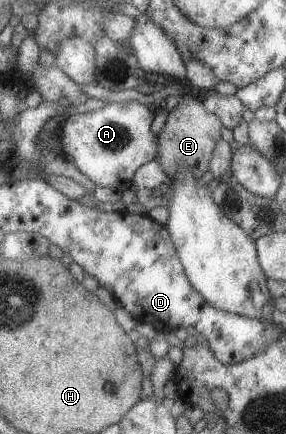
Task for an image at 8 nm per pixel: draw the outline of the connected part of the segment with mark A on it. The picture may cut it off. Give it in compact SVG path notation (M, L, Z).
M109 102L103 108L87 113L75 113L74 110L61 118L61 156L72 161L81 173L87 175L96 187L110 187L117 192L123 192L133 187L135 172L143 164L155 160L158 153L158 135L152 130L154 120L153 111L143 102Z

